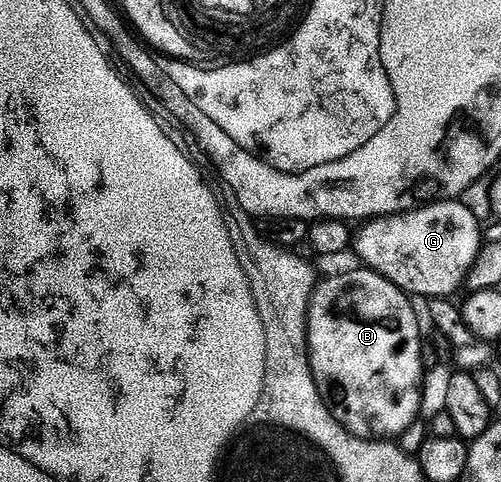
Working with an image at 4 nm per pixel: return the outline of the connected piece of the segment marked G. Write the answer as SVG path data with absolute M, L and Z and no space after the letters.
M450 201L448 203L430 203L427 207L419 207L416 210L405 211L401 215L384 215L381 219L375 219L364 224L365 227L361 232L355 235L355 251L357 247L357 255L362 259L364 266L368 270L373 271L376 275L381 275L387 281L391 281L400 291L408 293L410 296L429 295L428 297L449 297L452 291L457 291L469 278L469 270L472 269L473 263L477 260L483 246L483 238L481 239L482 224L471 213L471 209L465 207L464 202Z

